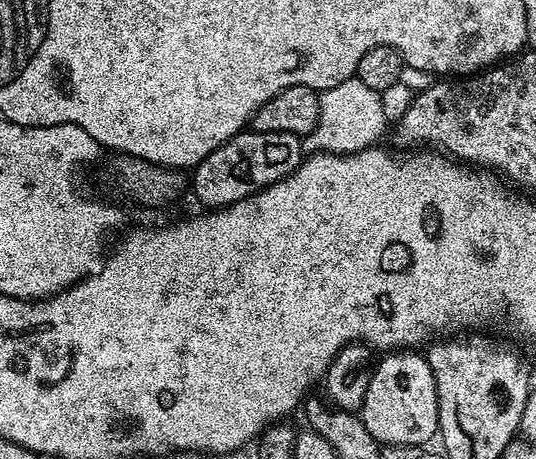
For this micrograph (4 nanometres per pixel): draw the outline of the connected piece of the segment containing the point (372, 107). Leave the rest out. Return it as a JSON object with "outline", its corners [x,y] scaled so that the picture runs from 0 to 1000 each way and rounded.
{"outline":[[[664,170],[632,179],[595,207],[595,266],[578,296],[562,307],[569,336],[614,331],[619,340],[646,340],[679,322],[698,320],[718,288],[722,264],[715,244],[711,203],[677,187]]]}

